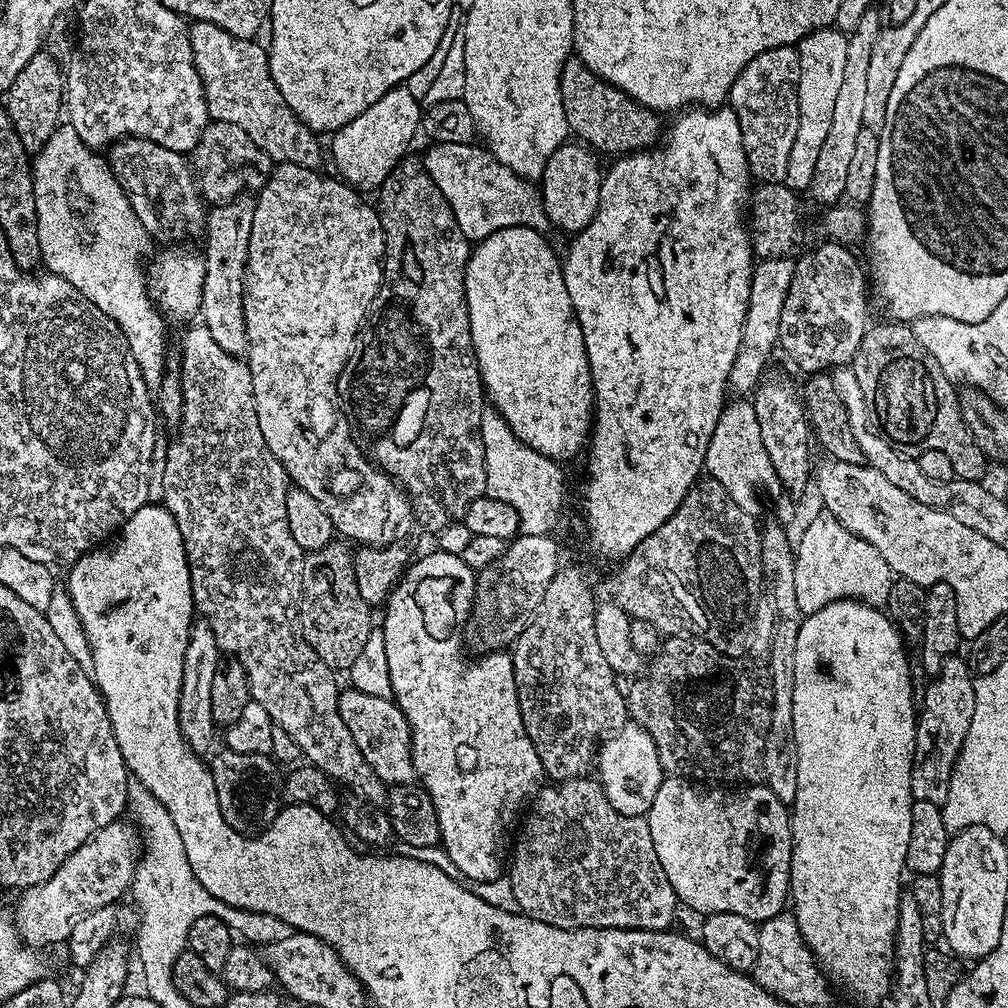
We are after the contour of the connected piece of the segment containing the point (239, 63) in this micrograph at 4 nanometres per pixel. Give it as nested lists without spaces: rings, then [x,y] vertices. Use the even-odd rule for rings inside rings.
[[[197,20],[188,29],[194,66],[204,83],[204,97],[212,120],[234,122],[254,138],[254,146],[262,149],[276,164],[297,164],[319,169],[320,144],[317,133],[311,132],[286,106],[286,98],[274,86],[268,65],[268,50],[255,39],[232,36],[216,24]]]

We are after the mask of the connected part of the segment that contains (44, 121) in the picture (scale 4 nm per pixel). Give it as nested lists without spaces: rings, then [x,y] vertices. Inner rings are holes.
[[[41,50],[34,54],[34,58],[30,58],[30,62],[26,62],[26,66],[22,66],[18,78],[14,78],[14,82],[8,85],[8,117],[22,146],[29,154],[39,152],[41,146],[50,138],[50,134],[54,134],[54,130],[61,123],[62,109],[66,104],[65,83],[66,72],[62,64],[59,64],[47,50]]]

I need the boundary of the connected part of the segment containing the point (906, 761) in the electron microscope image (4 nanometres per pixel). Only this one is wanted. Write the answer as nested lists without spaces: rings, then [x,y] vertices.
[[[839,600],[814,614],[804,616],[800,622],[798,630],[798,646],[794,650],[794,742],[798,750],[798,794],[794,802],[790,805],[790,815],[792,818],[792,861],[790,862],[790,911],[798,922],[798,930],[810,946],[810,950],[816,955],[816,960],[820,967],[837,985],[845,984],[854,995],[860,1000],[865,1000],[868,1004],[876,1004],[880,999],[887,997],[892,991],[892,981],[894,979],[894,965],[896,962],[896,927],[898,926],[898,910],[900,909],[900,875],[906,872],[906,846],[910,846],[910,810],[912,809],[912,756],[916,752],[916,726],[918,723],[917,705],[912,705],[912,672],[908,669],[908,656],[906,644],[902,639],[900,629],[879,607],[864,604],[860,600]]]

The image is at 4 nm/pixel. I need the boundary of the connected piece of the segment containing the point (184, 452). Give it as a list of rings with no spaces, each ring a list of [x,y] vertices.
[[[203,326],[197,328],[189,327],[188,333],[184,336],[184,345],[180,348],[180,366],[178,373],[181,380],[182,398],[184,399],[184,409],[176,441],[168,448],[168,457],[164,460],[164,494],[162,503],[170,514],[174,514],[174,522],[178,522],[178,530],[184,539],[184,549],[188,555],[188,569],[190,570],[190,582],[192,583],[192,603],[195,611],[210,624],[210,630],[217,636],[217,646],[221,653],[231,654],[236,657],[242,666],[246,666],[248,671],[248,681],[252,691],[252,699],[257,700],[262,706],[266,706],[266,714],[270,714],[272,723],[276,725],[281,733],[284,732],[300,747],[300,752],[304,755],[303,759],[312,764],[318,770],[322,770],[325,775],[336,781],[339,785],[345,784],[356,796],[365,796],[372,804],[383,805],[386,800],[386,785],[378,774],[362,758],[362,750],[354,742],[350,730],[346,730],[346,722],[342,722],[340,717],[340,694],[341,685],[336,685],[337,673],[314,654],[314,650],[306,643],[303,634],[298,631],[298,605],[300,603],[300,575],[304,565],[305,551],[298,546],[298,542],[291,536],[290,525],[286,518],[286,502],[290,481],[288,471],[270,454],[266,446],[266,438],[262,438],[262,430],[258,426],[258,414],[256,413],[256,403],[254,402],[254,390],[252,389],[252,375],[247,363],[239,356],[231,356],[214,338],[210,336],[210,330]]]

